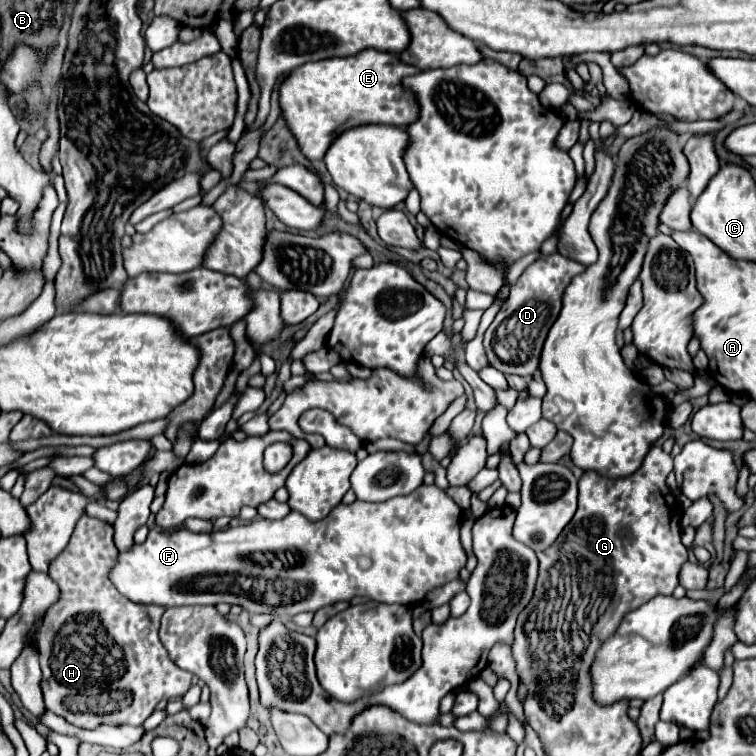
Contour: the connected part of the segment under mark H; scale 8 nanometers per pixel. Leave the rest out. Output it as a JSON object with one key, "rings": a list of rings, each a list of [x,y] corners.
{"rings":[[[84,513],[74,527],[68,547],[54,561],[50,561],[48,567],[48,575],[60,587],[60,599],[56,601],[56,605],[52,605],[52,609],[48,609],[44,625],[38,633],[40,665],[44,673],[44,705],[46,709],[54,711],[70,725],[80,729],[96,729],[100,725],[124,723],[142,725],[162,699],[182,697],[192,685],[192,675],[170,661],[168,651],[158,639],[160,617],[164,609],[156,605],[138,605],[130,599],[124,599],[108,579],[108,573],[116,563],[118,555],[112,535],[114,529],[110,523]]]}

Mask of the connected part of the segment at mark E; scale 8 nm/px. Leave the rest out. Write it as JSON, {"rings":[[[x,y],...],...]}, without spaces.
{"rings":[[[376,49],[360,51],[360,55],[352,57],[304,63],[292,69],[278,87],[280,113],[302,155],[310,161],[318,161],[324,157],[332,139],[348,127],[366,123],[404,127],[416,121],[416,99],[402,87],[402,79],[414,73],[418,73],[418,69],[398,61],[394,53]]]}

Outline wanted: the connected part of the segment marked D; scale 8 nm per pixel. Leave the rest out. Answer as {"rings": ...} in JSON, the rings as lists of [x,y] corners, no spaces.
{"rings":[[[552,253],[548,257],[536,259],[520,279],[510,287],[510,295],[496,319],[484,333],[484,349],[492,367],[502,371],[504,375],[532,375],[538,371],[540,351],[546,341],[546,335],[556,321],[562,309],[562,293],[572,281],[572,277],[584,273],[586,267],[574,259],[566,259],[560,253]]]}

